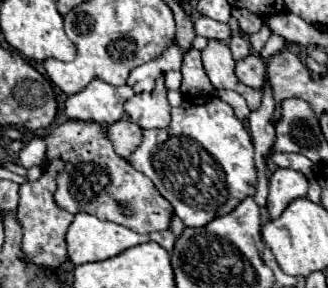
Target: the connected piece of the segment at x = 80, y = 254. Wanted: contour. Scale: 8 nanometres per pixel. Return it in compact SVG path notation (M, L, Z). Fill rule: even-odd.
M77 213L69 231L67 231L67 251L69 251L69 259L75 265L91 263L91 261L103 261L103 259L109 259L109 257L115 257L115 255L123 253L129 247L135 247L135 245L147 243L147 241L155 241L163 249L171 251L173 245L175 245L175 235L169 229L161 231L161 233L139 235L139 233L135 233L135 231L123 227L123 225L117 225L117 223L111 223L111 221L101 221L95 215L89 215L89 213Z

